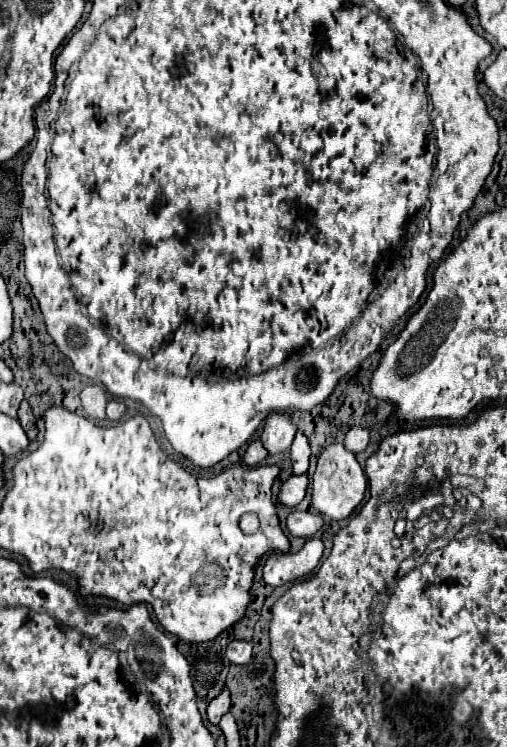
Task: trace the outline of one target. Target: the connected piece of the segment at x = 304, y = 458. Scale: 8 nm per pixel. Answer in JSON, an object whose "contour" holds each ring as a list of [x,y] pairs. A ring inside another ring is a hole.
{"contour":[[[300,431],[296,433],[290,451],[292,451],[292,469],[294,469],[294,475],[306,473],[308,459],[310,459],[310,447],[308,447],[308,439],[306,439],[304,433],[300,433]]]}

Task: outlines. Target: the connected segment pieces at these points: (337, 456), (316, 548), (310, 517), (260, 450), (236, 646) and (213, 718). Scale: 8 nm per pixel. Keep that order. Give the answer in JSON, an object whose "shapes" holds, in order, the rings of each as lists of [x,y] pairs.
{"shapes":[[[[342,443],[328,445],[318,457],[316,473],[312,477],[314,509],[330,519],[346,519],[356,509],[356,505],[360,505],[360,501],[364,499],[364,491],[366,491],[366,475],[360,463],[356,461],[354,453],[350,453]]],[[[308,539],[298,553],[272,553],[264,565],[264,581],[272,587],[296,581],[318,567],[324,545],[320,539]]],[[[292,511],[286,519],[286,527],[294,537],[312,537],[322,527],[322,517],[310,511]]],[[[254,439],[254,441],[248,445],[246,453],[244,453],[244,463],[246,463],[246,465],[258,465],[266,455],[268,455],[268,451],[266,451],[264,445],[260,443],[260,439]]],[[[238,639],[230,641],[228,647],[226,647],[226,657],[234,665],[246,665],[246,663],[250,663],[250,659],[252,659],[252,643],[238,641]]],[[[222,689],[220,695],[216,695],[216,697],[208,703],[208,709],[206,709],[208,721],[210,721],[212,725],[218,725],[220,717],[222,717],[228,709],[230,709],[230,691],[228,691],[228,689]]]]}

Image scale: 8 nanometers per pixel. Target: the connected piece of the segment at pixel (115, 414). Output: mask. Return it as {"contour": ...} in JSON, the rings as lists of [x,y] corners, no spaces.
{"contour":[[[112,399],[108,403],[108,407],[106,407],[106,415],[108,415],[110,421],[120,421],[120,417],[124,415],[124,411],[126,411],[126,405],[120,399]]]}

